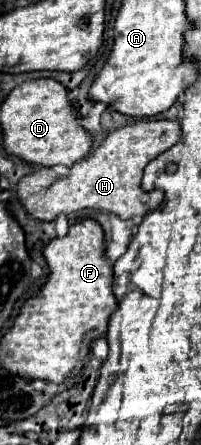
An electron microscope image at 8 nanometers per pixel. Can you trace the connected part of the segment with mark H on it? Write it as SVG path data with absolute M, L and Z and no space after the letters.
M138 120L134 124L122 126L110 132L104 138L104 142L94 152L88 154L88 158L82 158L74 166L36 168L28 176L24 176L18 184L18 198L26 206L26 210L38 220L54 220L60 214L70 214L84 208L106 210L124 220L134 218L134 216L146 216L148 212L156 210L162 204L162 192L144 192L140 186L142 172L150 160L154 160L158 154L172 148L180 140L180 134L182 134L182 126L178 120Z

